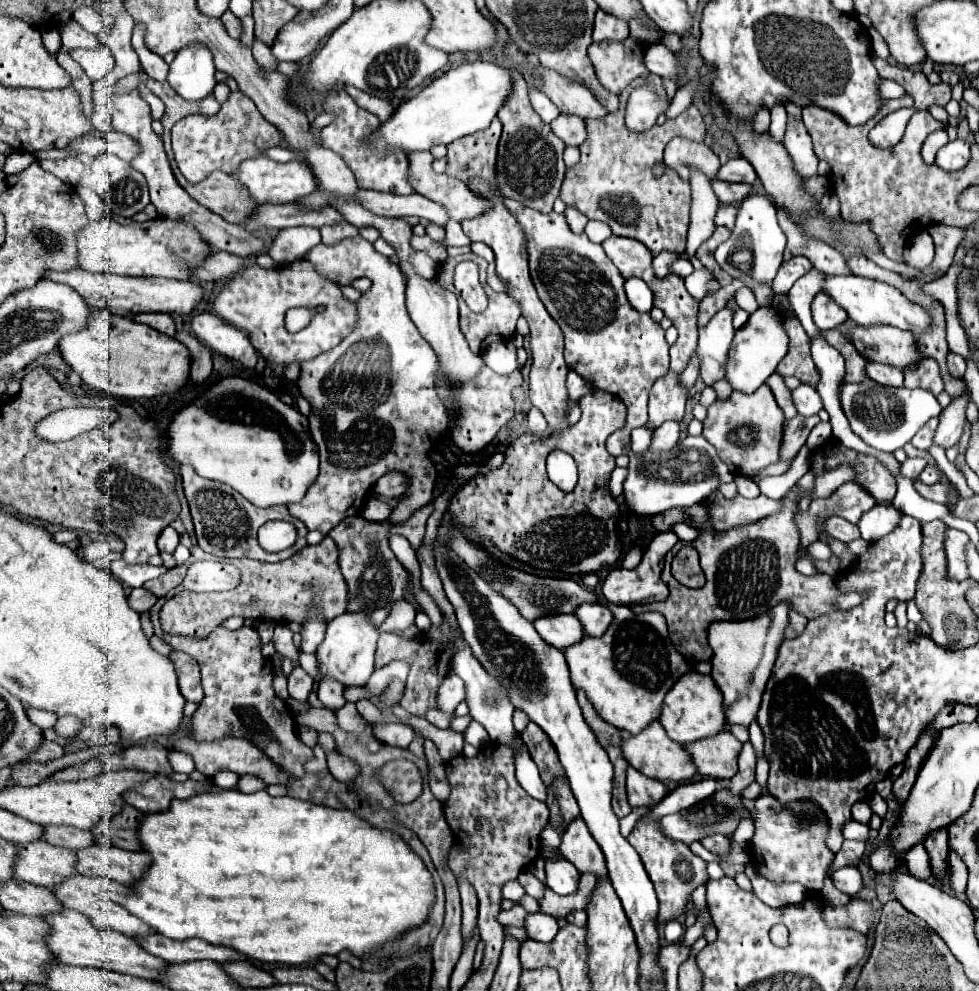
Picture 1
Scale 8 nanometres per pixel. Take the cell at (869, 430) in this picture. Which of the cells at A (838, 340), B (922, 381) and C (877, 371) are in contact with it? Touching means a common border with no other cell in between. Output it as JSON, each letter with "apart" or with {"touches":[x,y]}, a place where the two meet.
{"A":{"touches":[853,382]},"B":{"touches":[920,388]},"C":{"touches":[883,385]}}

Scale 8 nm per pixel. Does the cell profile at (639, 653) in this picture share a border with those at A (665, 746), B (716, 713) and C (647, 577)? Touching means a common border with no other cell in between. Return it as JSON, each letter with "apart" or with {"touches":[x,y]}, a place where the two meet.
{"A":{"touches":[645,727]},"B":{"touches":[669,690]},"C":{"touches":[618,604]}}

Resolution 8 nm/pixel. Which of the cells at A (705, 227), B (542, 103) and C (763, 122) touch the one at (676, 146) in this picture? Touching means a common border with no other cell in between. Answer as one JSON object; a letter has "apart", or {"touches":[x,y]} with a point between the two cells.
{"A":{"touches":[701,172]},"B":"apart","C":"apart"}

